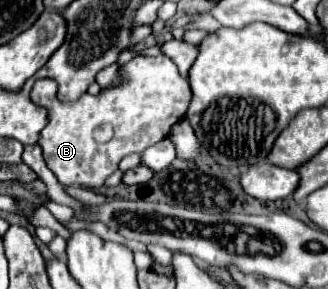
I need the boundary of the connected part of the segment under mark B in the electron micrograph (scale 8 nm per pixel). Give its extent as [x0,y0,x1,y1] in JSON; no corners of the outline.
[38,56,192,188]

